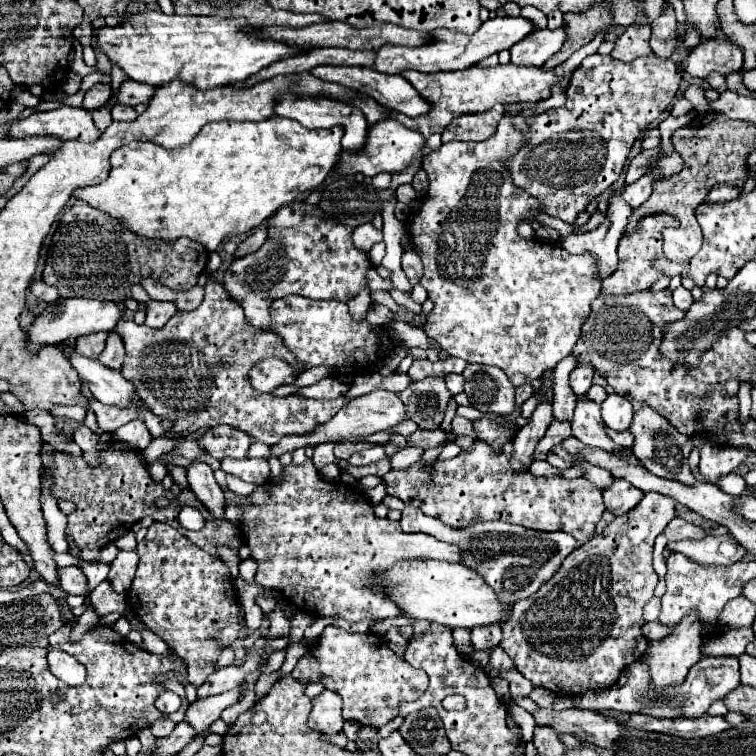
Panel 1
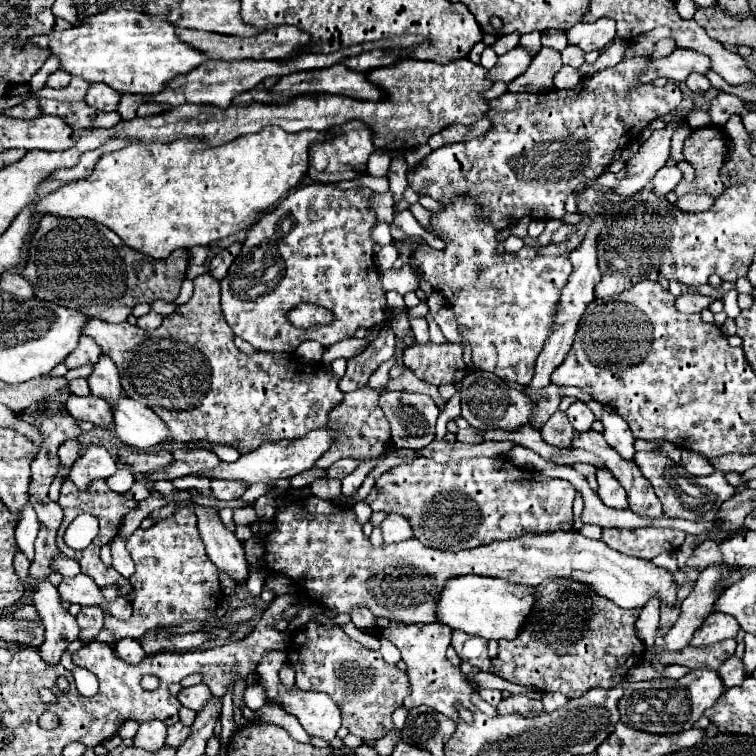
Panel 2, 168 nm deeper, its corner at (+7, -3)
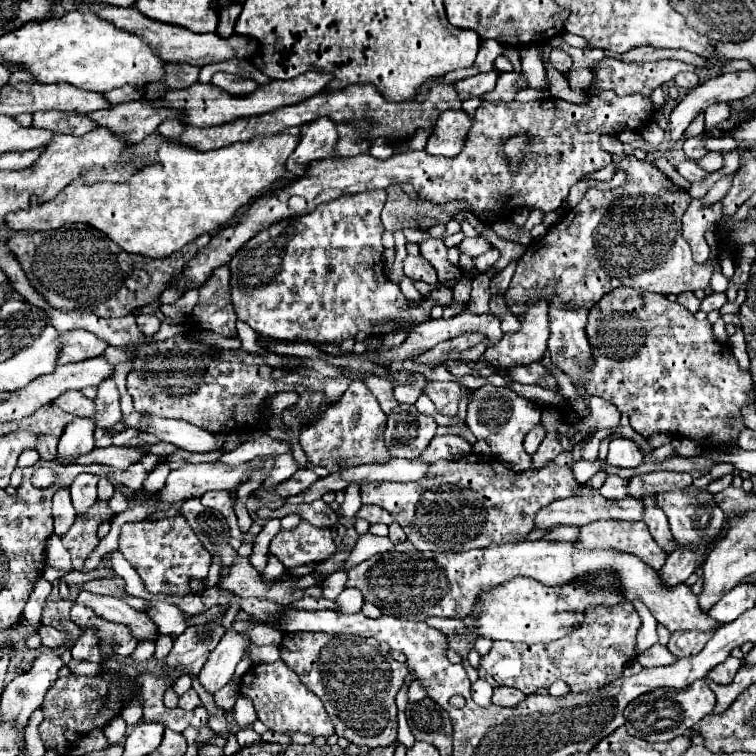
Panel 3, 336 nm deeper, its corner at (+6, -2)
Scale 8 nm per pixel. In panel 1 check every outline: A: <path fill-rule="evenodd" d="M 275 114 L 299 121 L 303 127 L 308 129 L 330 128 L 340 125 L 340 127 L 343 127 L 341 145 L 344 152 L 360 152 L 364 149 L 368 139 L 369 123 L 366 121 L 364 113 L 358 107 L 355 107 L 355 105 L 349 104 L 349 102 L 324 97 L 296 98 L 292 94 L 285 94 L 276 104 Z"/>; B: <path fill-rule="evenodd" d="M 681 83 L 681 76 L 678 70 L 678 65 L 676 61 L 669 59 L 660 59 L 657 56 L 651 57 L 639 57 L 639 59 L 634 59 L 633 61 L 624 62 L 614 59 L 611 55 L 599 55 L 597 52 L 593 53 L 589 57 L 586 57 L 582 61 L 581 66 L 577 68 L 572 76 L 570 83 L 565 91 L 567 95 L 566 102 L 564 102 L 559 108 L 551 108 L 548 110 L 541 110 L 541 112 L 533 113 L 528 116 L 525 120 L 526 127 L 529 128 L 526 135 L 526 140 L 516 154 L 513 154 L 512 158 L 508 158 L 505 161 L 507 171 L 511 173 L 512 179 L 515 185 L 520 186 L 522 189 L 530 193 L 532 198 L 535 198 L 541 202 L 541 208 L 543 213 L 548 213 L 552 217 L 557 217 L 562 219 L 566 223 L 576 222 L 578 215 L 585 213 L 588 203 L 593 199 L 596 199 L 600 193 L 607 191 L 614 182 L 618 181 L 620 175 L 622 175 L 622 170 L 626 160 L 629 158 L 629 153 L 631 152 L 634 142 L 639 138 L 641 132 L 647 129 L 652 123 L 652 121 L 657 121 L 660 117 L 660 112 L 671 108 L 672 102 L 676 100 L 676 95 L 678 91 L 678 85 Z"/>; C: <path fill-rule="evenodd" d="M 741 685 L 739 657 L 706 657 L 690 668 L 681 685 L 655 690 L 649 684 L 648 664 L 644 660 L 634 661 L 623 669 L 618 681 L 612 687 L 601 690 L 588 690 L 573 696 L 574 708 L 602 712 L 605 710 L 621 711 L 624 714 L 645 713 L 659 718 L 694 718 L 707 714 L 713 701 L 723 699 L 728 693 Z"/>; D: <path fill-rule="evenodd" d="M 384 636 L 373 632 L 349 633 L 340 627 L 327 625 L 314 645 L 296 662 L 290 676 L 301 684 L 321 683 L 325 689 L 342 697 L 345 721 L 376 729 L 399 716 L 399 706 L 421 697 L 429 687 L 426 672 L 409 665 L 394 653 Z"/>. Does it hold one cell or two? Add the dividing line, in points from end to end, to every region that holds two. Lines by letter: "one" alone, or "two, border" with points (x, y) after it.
A: one
B: one
C: one
D: one

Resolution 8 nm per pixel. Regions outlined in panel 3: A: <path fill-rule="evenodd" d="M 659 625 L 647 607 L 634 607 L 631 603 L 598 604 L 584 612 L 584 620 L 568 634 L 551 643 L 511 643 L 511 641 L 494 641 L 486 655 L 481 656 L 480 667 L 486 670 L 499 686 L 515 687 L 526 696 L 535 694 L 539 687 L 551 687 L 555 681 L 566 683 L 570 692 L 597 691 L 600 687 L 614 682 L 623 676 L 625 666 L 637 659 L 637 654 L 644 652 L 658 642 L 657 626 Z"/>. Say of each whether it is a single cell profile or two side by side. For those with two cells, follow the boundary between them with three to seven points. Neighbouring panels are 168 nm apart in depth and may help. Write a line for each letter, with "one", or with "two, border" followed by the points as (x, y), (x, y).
A: two, border (636, 609), (640, 619), (636, 631), (637, 653)

